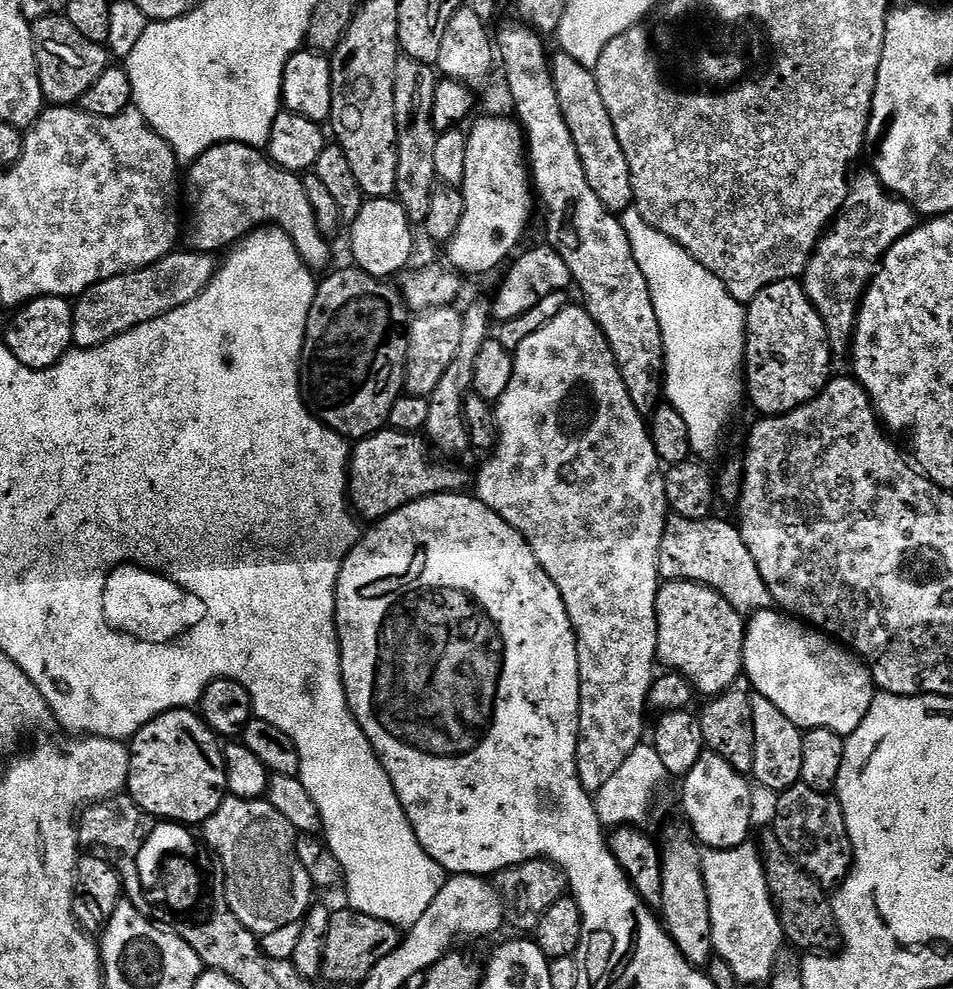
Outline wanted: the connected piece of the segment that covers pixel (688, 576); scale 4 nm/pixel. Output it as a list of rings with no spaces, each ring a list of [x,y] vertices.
[[[669,515],[662,534],[662,546],[658,546],[661,581],[689,580],[705,584],[726,598],[726,602],[741,614],[769,611],[774,604],[772,595],[766,582],[762,582],[762,574],[758,574],[754,554],[750,554],[750,550],[746,550],[746,542],[742,542],[739,527],[733,521],[731,524],[728,520],[716,519],[691,520]]]

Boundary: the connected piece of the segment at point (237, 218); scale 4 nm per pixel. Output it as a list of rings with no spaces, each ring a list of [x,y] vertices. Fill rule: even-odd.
[[[225,142],[222,144],[216,144],[213,148],[208,148],[204,151],[200,157],[196,160],[191,161],[190,167],[192,168],[188,172],[188,181],[183,181],[182,184],[182,196],[186,201],[186,240],[188,236],[187,247],[193,252],[207,252],[209,254],[219,253],[219,248],[228,250],[233,247],[237,242],[244,239],[245,236],[263,229],[265,226],[275,226],[284,232],[287,236],[291,236],[292,241],[296,244],[296,248],[300,252],[300,259],[307,262],[309,265],[316,266],[316,263],[323,258],[328,252],[329,241],[322,235],[316,225],[316,215],[314,210],[310,206],[310,198],[306,198],[306,190],[304,189],[303,179],[297,173],[288,172],[284,168],[278,168],[272,163],[271,159],[263,151],[260,152],[256,148],[251,148],[251,143],[248,142]]]

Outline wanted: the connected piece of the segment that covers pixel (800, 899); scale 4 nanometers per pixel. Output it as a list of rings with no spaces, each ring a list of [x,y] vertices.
[[[768,834],[764,840],[764,848],[762,844],[762,852],[764,876],[768,880],[768,892],[772,896],[776,917],[780,920],[780,928],[784,932],[784,940],[792,943],[793,945],[789,945],[793,949],[804,954],[835,953],[842,944],[840,928],[836,925],[832,902],[825,889],[815,878],[796,865],[775,835]]]

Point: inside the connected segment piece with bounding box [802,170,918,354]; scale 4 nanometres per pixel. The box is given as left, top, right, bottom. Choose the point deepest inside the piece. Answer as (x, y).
(870, 221)

